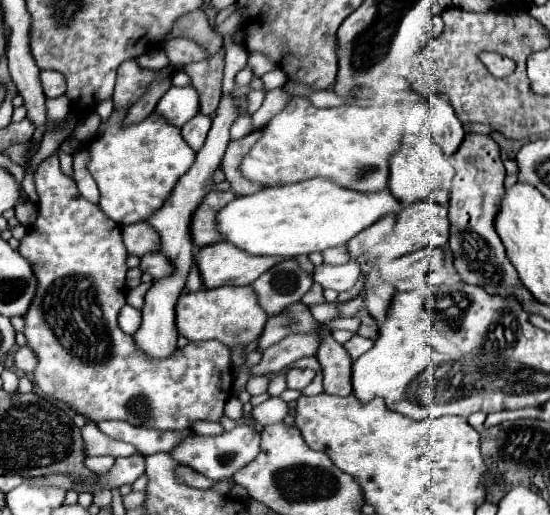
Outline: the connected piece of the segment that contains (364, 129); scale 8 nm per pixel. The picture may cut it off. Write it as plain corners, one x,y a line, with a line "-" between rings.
294,97
286,105
286,109
266,125
260,141
244,157
242,173
252,181
264,183
266,187
296,183
312,177
328,177
348,189
356,189
364,193
380,191
388,183
390,155
398,149
398,143
402,139
402,129
404,125
402,125
400,105
386,105
386,107
340,105
330,109
318,109
312,103
308,103
304,97

